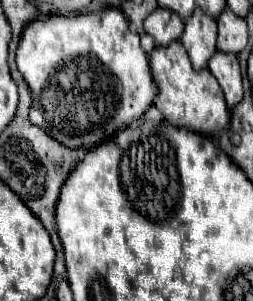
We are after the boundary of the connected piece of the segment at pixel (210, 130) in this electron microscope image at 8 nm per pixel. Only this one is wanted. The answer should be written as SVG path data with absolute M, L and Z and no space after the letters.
M175 40L169 46L155 48L149 56L149 66L157 84L155 106L171 126L183 126L203 134L217 134L229 126L229 108L225 104L221 86L207 68L195 70L191 66L189 54L183 50L181 42Z

